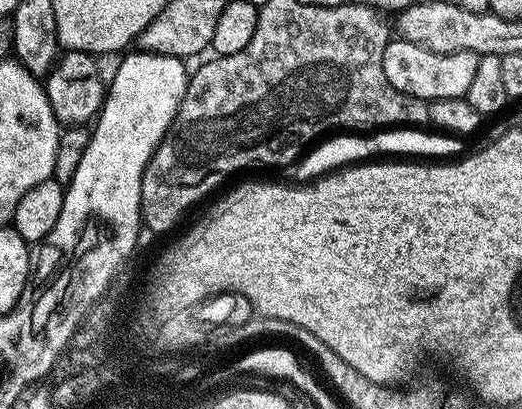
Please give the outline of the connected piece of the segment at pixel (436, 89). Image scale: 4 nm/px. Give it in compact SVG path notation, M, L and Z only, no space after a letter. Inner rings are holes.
M392 39L385 47L383 66L385 67L385 79L389 79L399 93L430 103L437 99L466 97L469 83L477 72L479 59L480 54L473 51L438 53L417 43Z

